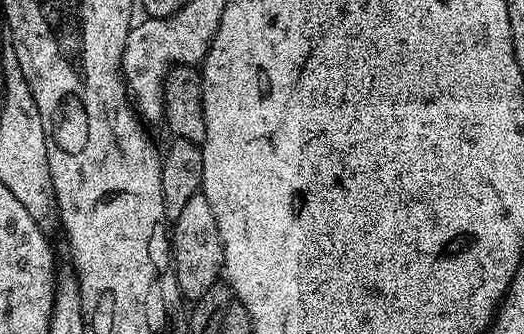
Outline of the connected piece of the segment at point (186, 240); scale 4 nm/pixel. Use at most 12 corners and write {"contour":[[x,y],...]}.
{"contour":[[189,197],[169,234],[179,291],[200,299],[224,274],[217,217]]}

